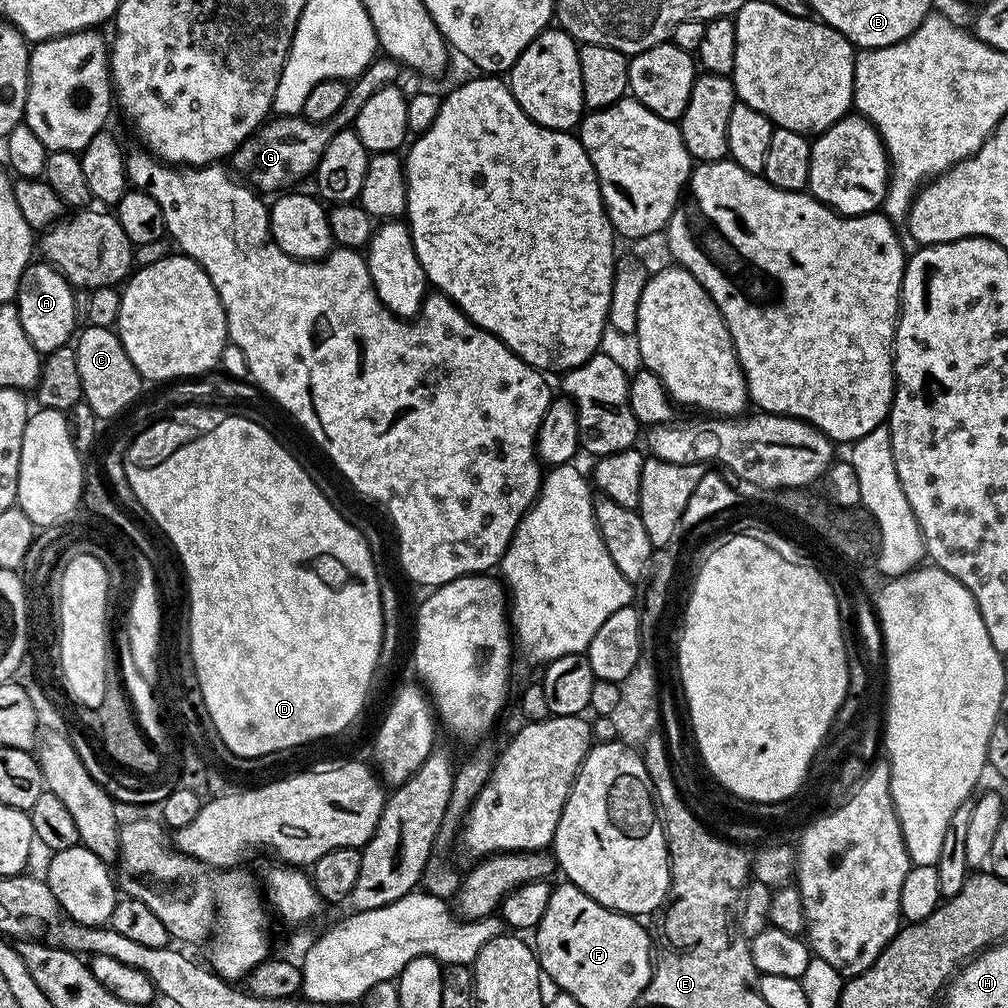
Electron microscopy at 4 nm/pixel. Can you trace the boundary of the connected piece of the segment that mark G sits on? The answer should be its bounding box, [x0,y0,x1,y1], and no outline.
[230,58,402,193]

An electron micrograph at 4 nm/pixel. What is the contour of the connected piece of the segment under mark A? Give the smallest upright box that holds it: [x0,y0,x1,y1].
[14,263,78,354]

